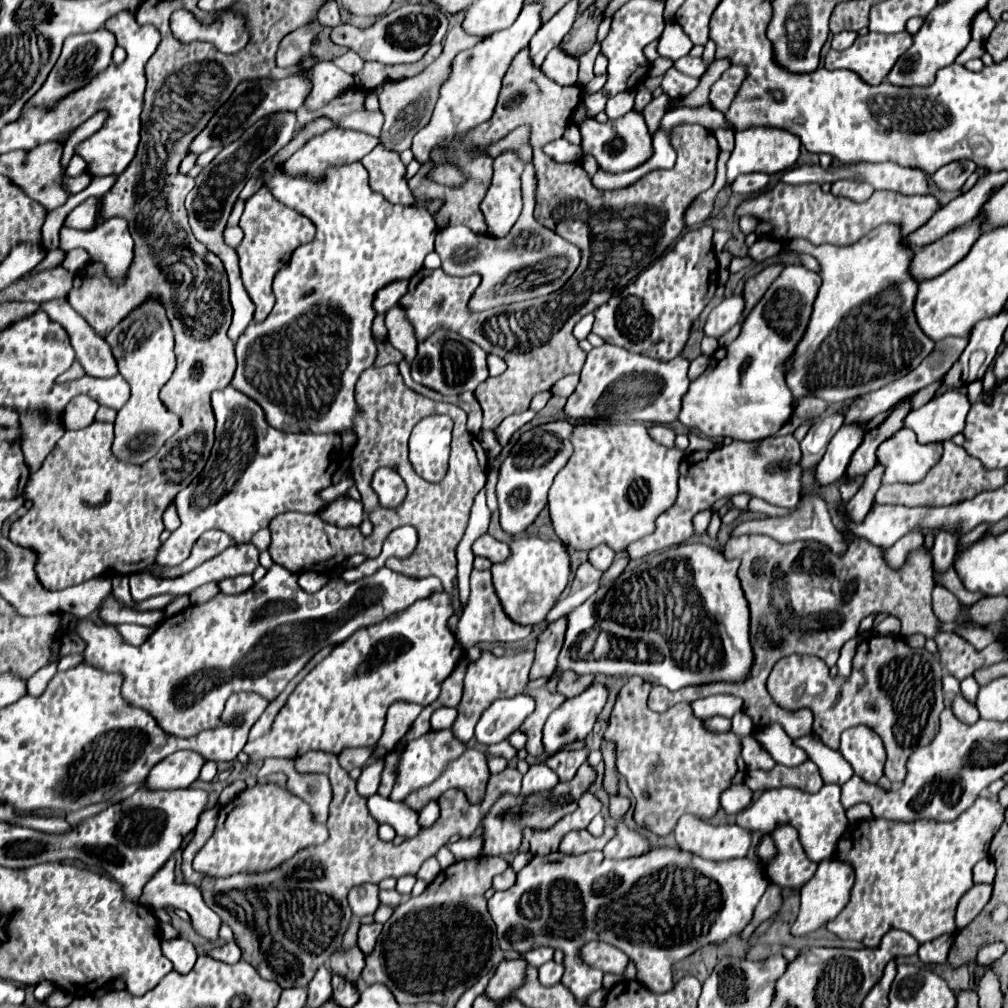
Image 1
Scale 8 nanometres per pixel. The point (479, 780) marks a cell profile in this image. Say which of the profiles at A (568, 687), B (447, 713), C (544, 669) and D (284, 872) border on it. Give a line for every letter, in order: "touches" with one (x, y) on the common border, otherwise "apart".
A: apart
B: apart
C: apart
D: touches (464, 792)

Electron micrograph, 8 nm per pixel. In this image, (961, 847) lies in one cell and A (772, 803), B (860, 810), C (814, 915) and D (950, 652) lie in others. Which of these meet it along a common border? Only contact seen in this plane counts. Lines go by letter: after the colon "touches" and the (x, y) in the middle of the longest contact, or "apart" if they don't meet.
A: touches (840, 839)
B: touches (861, 820)
C: touches (851, 887)
D: apart

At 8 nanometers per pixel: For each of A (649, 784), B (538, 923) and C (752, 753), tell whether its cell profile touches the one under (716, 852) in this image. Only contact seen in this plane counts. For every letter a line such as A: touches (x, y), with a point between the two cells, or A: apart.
A: touches (688, 813)
B: touches (708, 858)
C: apart

